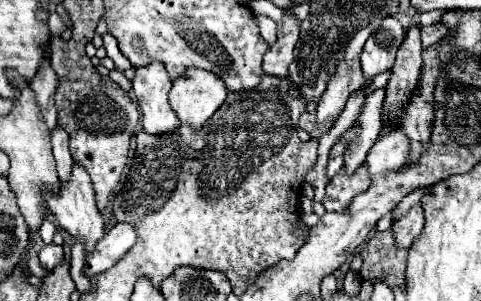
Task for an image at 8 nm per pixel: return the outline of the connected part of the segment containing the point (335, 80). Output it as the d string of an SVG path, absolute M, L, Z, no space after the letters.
M375 18L369 26L359 30L359 34L355 34L351 38L343 64L339 64L339 72L335 72L335 76L331 78L331 84L327 84L327 92L323 92L323 100L319 100L319 106L317 106L319 122L337 118L343 112L349 94L365 84L363 70L359 68L359 52L365 44L367 36L379 28L381 20L383 18Z

